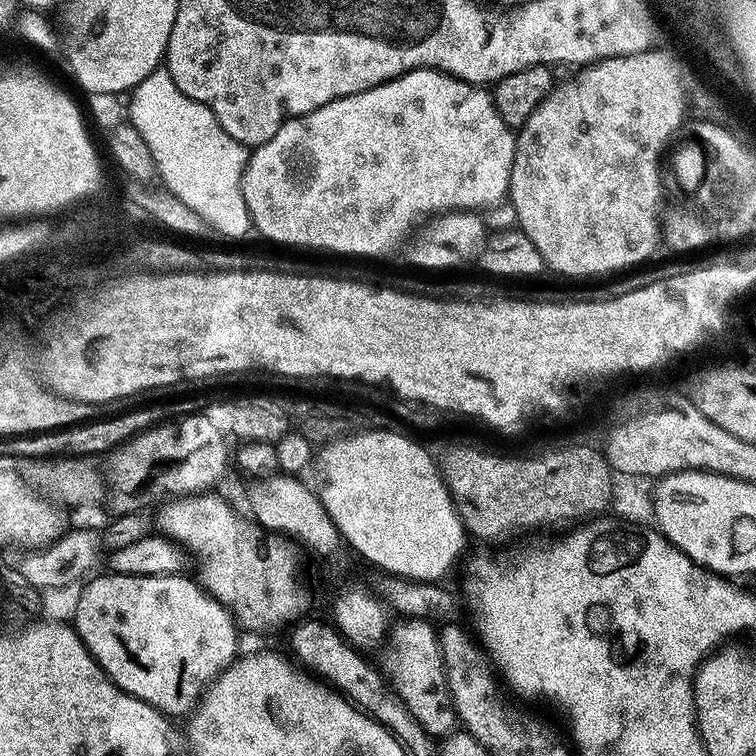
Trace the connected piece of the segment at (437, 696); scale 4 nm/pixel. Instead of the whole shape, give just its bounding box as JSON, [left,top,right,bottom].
[383,618,457,737]

